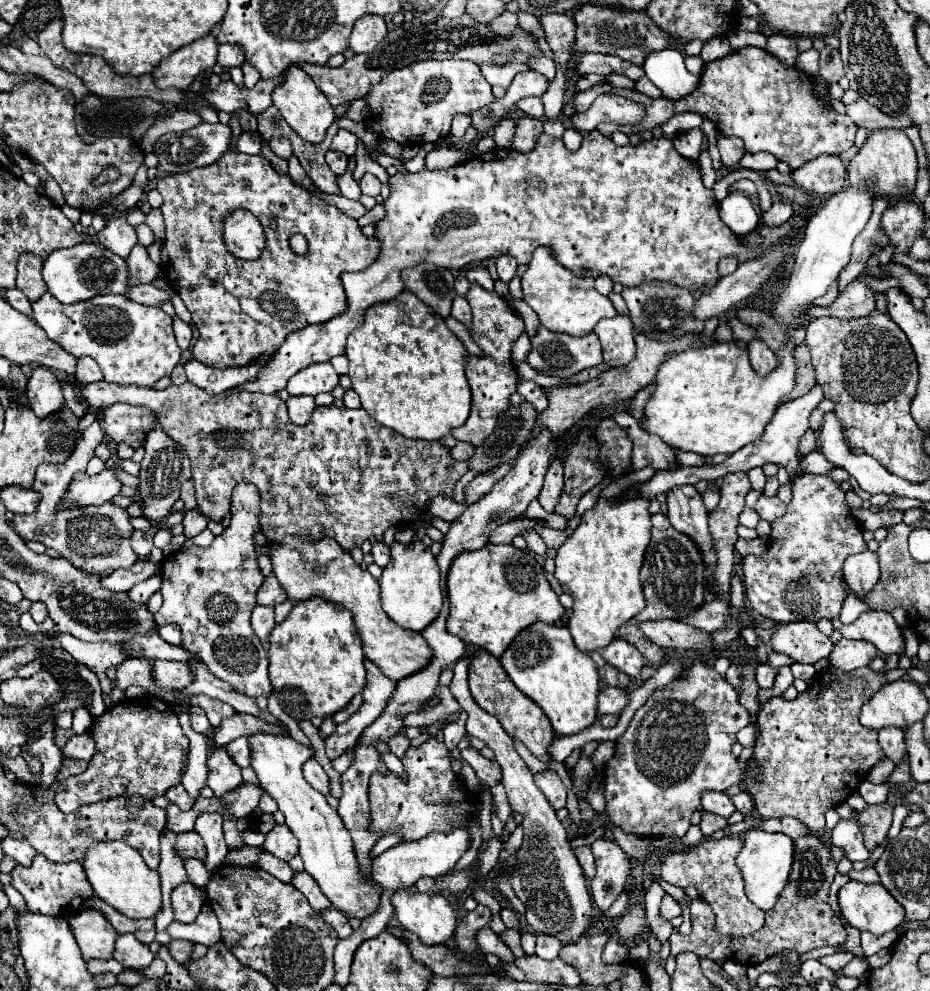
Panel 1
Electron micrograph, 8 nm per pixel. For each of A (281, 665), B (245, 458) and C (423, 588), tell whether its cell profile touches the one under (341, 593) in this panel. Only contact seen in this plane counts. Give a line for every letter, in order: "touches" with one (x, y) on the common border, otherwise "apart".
A: touches (343, 607)
B: touches (314, 540)
C: touches (390, 617)

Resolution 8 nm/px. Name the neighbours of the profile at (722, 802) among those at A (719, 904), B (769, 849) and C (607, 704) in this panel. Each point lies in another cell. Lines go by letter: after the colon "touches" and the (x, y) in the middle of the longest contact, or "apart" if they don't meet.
A: apart
B: apart
C: apart

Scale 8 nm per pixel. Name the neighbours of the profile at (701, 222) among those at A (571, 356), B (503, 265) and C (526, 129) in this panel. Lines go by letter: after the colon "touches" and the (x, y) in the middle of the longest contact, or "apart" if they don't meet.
A: apart
B: touches (509, 255)
C: touches (530, 149)

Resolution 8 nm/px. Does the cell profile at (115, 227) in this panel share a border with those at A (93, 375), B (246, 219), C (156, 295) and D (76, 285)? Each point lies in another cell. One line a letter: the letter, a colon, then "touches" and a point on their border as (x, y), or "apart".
A: apart
B: apart
C: apart
D: touches (110, 250)

